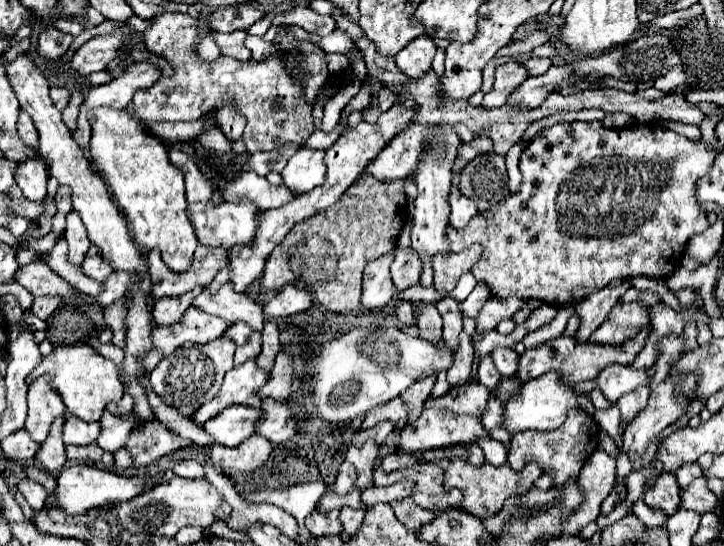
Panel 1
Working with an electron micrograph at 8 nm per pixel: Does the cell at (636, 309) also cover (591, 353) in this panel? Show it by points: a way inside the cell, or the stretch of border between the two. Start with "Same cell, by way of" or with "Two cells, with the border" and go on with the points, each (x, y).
Two cells, with the border (589, 341), (594, 344), (623, 346), (627, 341), (637, 337), (639, 333), (643, 333), (651, 325)

